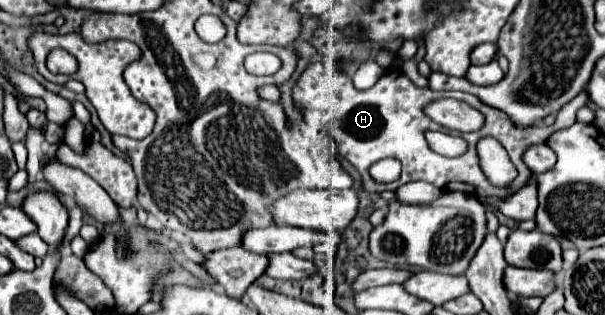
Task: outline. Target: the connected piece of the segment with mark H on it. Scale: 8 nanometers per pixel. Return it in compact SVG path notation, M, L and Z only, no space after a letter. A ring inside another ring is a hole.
M312 62L300 76L300 80L296 82L294 90L292 90L292 98L296 102L296 106L308 114L312 110L320 110L320 112L328 112L328 132L334 138L334 144L338 148L338 154L342 158L346 158L360 174L364 180L364 188L370 192L384 192L384 190L396 190L406 182L414 182L414 180L424 180L430 182L434 186L438 186L440 190L448 192L448 190L460 190L460 192L468 192L468 194L478 194L482 196L504 196L504 192L516 192L516 188L520 188L520 184L524 184L524 180L528 180L528 176L532 174L526 164L522 162L524 152L534 146L534 144L544 144L554 132L570 128L576 122L576 112L578 108L588 104L588 92L582 90L572 102L564 104L558 112L558 118L552 126L532 126L532 128L516 128L508 116L484 102L480 102L476 96L472 94L464 94L464 92L432 92L432 90L424 90L418 88L410 82L410 78L406 74L402 74L400 70L392 68L386 70L386 74L378 80L378 84L370 90L358 90L352 84L352 78L346 76L340 68L336 66L322 66L322 62ZM438 98L456 98L462 102L468 102L470 106L474 106L476 110L480 110L486 116L486 124L480 132L472 132L472 134L460 134L454 130L448 130L440 124L436 124L434 120L430 120L424 114L424 106L438 100ZM426 130L440 130L452 136L462 136L470 146L468 152L458 156L458 158L446 158L440 156L436 152L430 150L428 142L424 140L424 132ZM482 136L492 136L496 138L508 152L512 164L518 170L518 176L508 184L508 186L494 186L482 172L480 164L478 164L478 152L476 152L476 144ZM382 158L396 158L402 164L402 174L398 180L390 182L390 184L380 184L376 182L368 168L382 160Z

